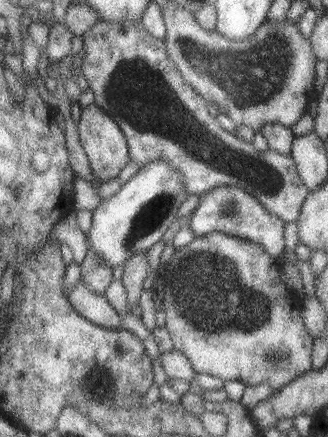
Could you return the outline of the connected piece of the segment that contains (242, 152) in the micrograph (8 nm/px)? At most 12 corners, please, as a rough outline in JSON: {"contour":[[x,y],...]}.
{"contour":[[97,20],[80,73],[138,168],[230,185],[284,224],[290,155],[220,128],[140,23]]}

